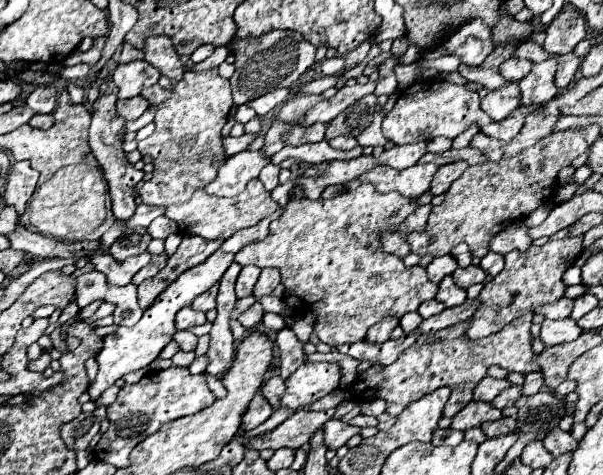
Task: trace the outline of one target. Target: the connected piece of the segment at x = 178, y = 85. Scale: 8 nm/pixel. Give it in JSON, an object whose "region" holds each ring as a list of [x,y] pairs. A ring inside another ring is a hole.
{"region":[[[217,69],[203,73],[187,71],[181,81],[173,81],[173,91],[153,85],[141,95],[157,107],[155,131],[147,139],[139,141],[137,147],[141,155],[151,155],[155,165],[153,177],[145,181],[139,191],[145,205],[163,205],[167,209],[165,217],[179,223],[179,233],[199,235],[203,239],[229,239],[239,229],[257,225],[279,209],[277,201],[273,201],[271,193],[259,179],[253,179],[241,195],[231,199],[205,193],[205,183],[217,177],[215,173],[225,161],[221,129],[233,107],[229,81],[219,77]]]}

